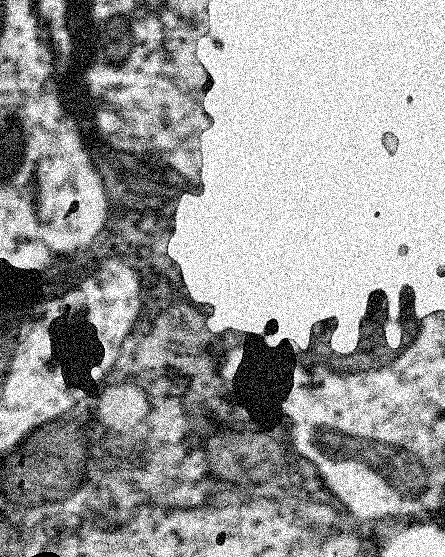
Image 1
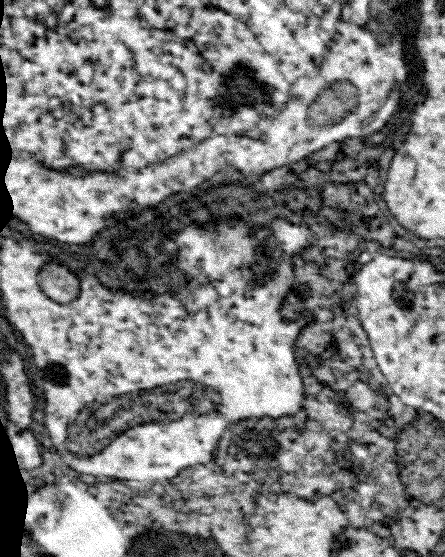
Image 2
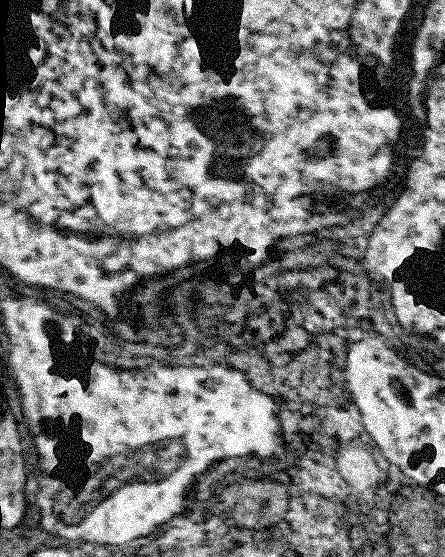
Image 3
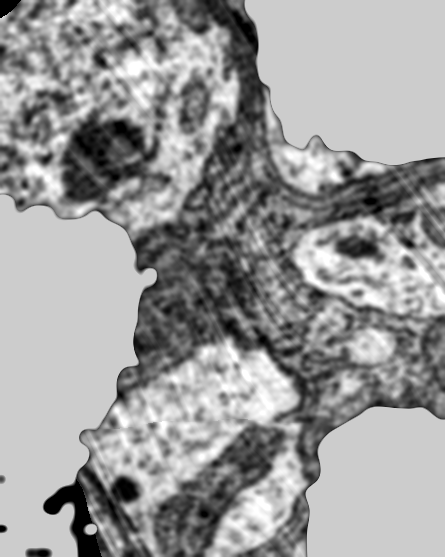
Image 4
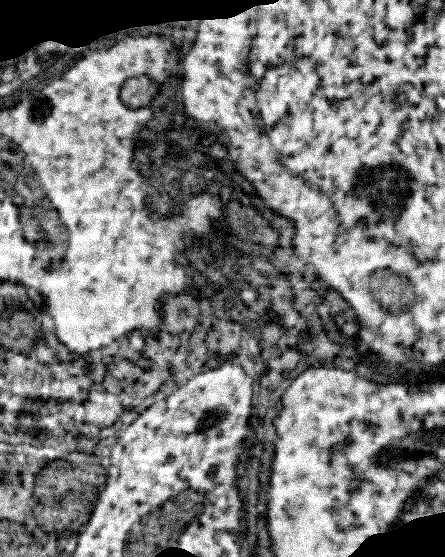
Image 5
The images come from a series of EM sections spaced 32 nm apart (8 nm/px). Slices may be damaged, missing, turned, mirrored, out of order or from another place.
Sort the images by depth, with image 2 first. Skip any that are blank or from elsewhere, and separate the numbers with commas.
2, 5, 4, 3, 1

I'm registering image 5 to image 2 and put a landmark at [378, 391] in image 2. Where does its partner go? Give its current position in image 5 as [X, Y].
[114, 423]

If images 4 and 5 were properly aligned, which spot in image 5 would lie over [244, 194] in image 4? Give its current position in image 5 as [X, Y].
[304, 330]

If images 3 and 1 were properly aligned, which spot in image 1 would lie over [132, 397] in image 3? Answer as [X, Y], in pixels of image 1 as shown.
[355, 388]

